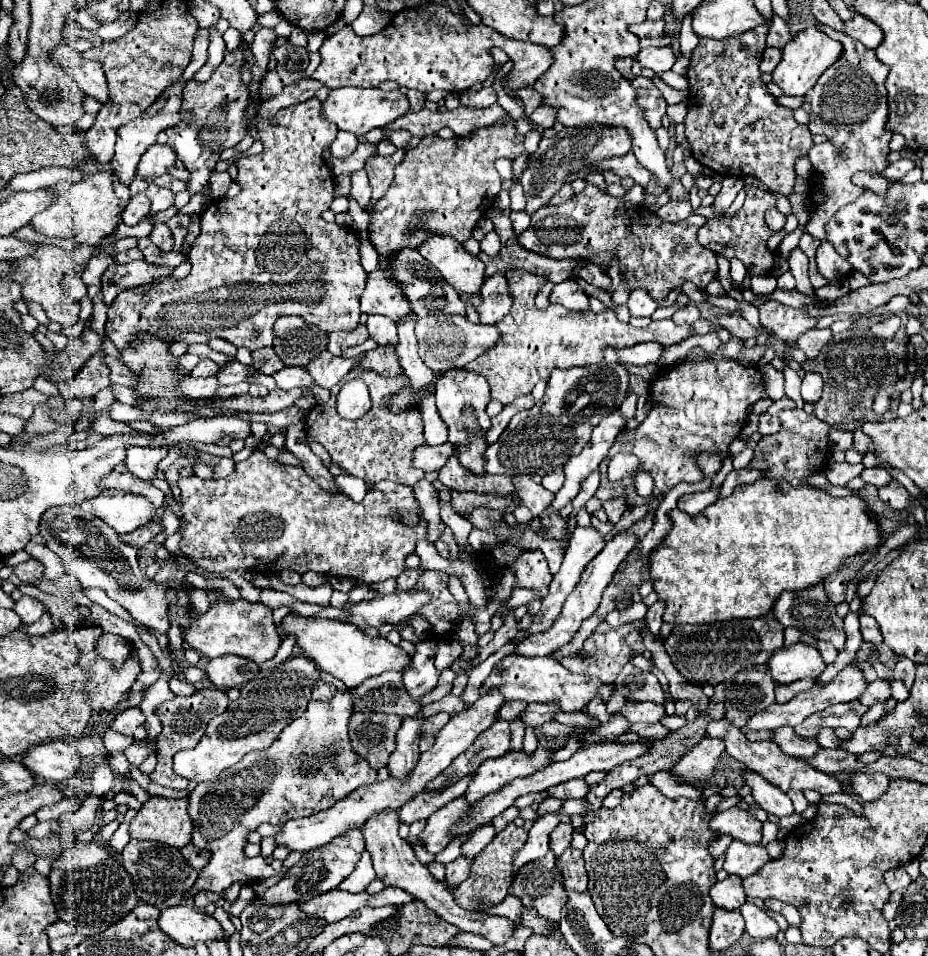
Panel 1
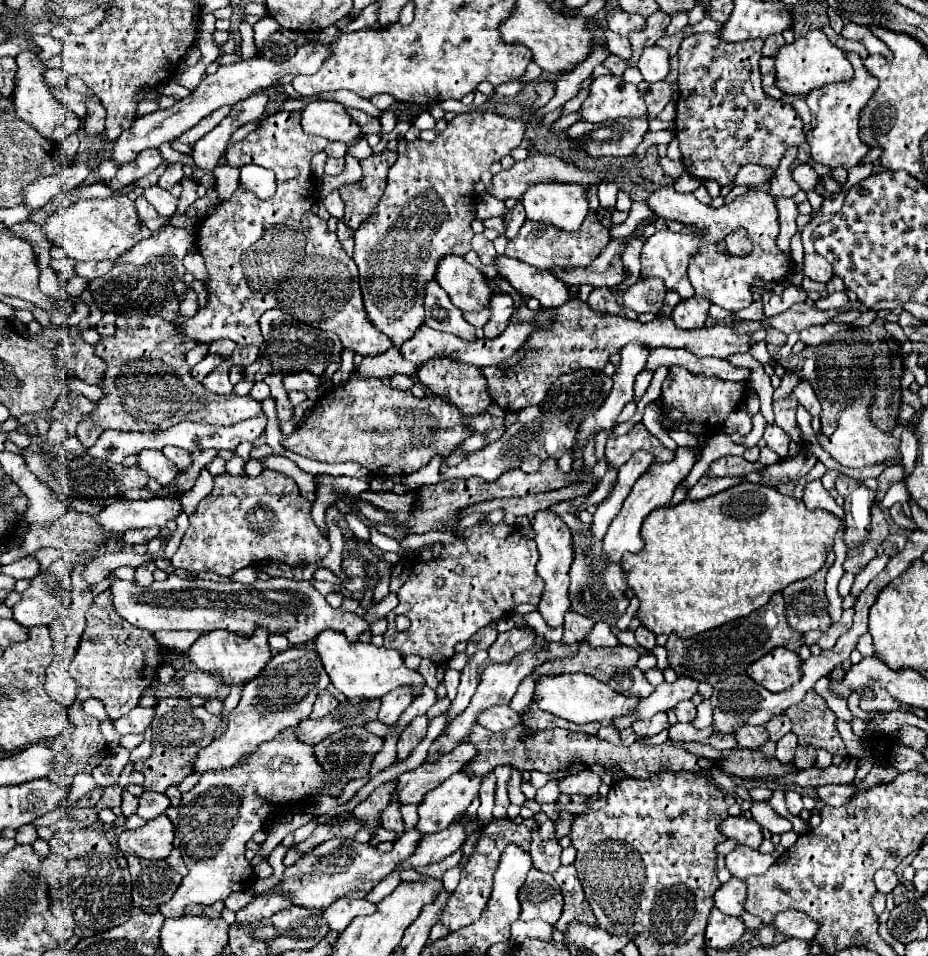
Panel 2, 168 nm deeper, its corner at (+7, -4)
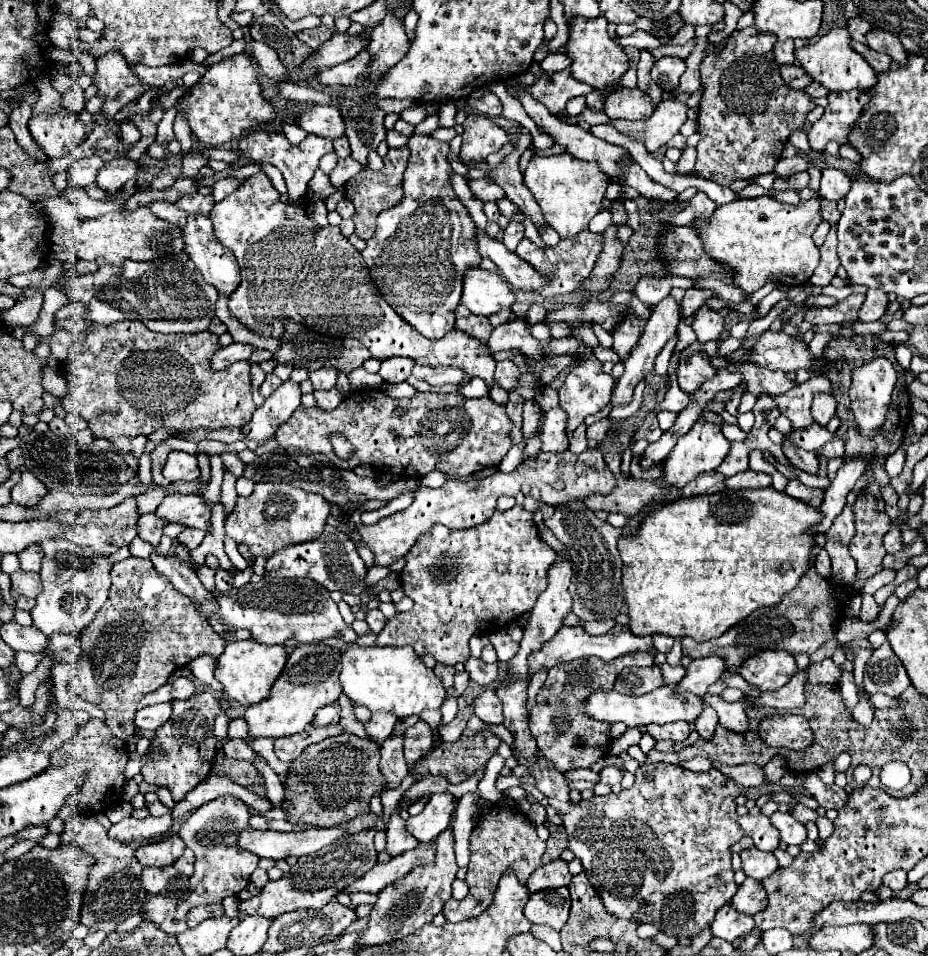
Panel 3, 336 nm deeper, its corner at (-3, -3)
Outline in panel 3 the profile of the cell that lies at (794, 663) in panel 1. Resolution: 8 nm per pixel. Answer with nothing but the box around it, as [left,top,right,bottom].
[739,651,797,691]

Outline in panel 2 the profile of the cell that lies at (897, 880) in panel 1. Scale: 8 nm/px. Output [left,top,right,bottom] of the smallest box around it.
[875,870,899,894]

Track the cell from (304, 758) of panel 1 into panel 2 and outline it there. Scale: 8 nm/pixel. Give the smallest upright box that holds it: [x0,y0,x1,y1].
[159,726,349,918]

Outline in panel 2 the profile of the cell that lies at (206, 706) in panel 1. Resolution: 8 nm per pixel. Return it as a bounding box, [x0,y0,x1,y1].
[135,698,221,792]

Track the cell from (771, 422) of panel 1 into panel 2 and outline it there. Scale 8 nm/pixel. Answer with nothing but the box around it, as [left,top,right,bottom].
[763,424,789,456]

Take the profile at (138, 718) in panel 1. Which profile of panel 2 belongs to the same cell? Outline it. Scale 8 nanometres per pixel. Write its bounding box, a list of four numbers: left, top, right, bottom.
[115,706,155,734]

